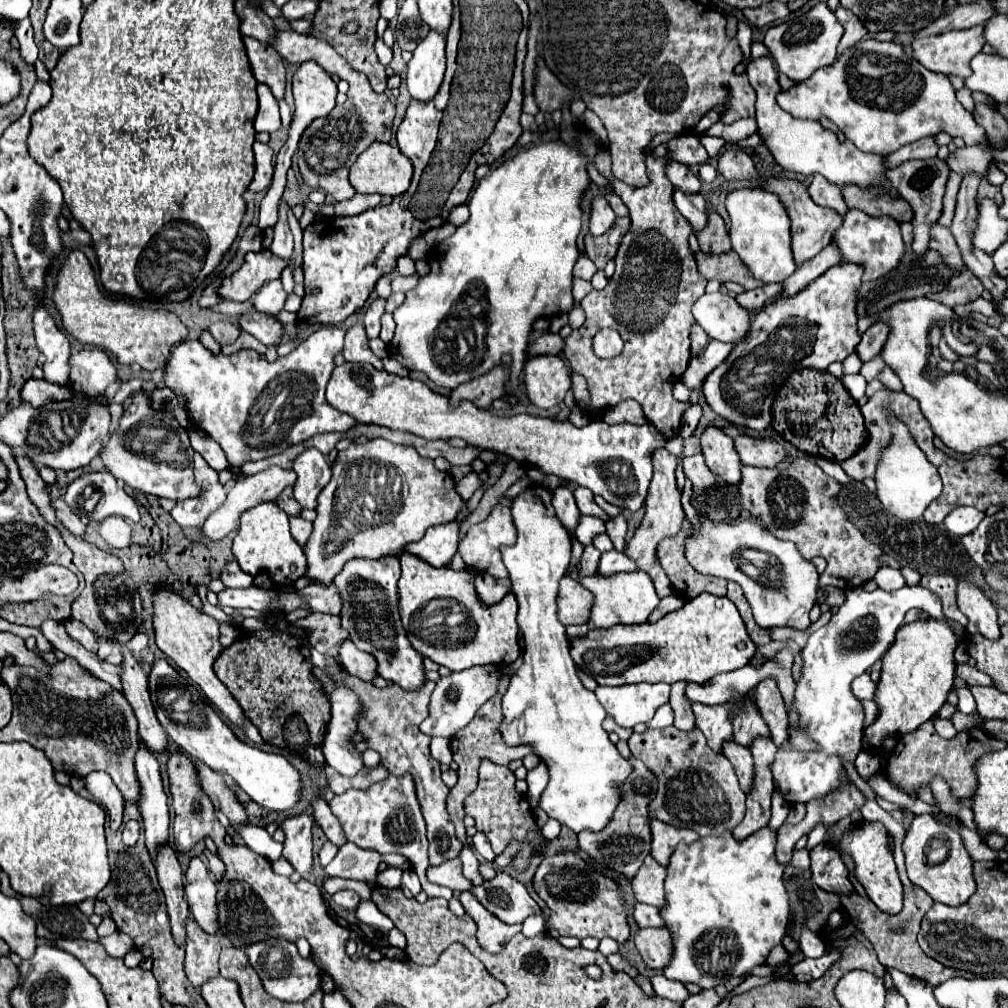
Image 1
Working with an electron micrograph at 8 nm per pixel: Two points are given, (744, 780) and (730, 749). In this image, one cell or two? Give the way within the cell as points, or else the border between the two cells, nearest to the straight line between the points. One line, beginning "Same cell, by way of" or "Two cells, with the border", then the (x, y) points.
Same cell, by way of (747, 776)

